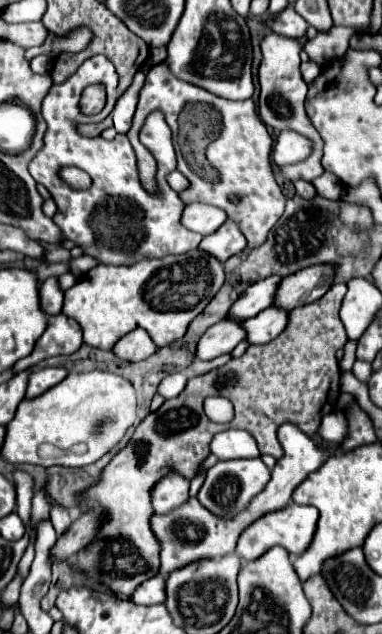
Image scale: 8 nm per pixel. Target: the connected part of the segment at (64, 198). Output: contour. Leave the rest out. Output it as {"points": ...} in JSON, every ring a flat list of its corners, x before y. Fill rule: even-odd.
{"points":[[102,55,88,59,74,73,74,77,70,77,70,81,62,85,52,85,42,103,42,117,48,123,44,135,44,147,30,161,28,171,36,179,36,183,46,185,52,199,56,201,58,211,54,215,54,223,62,229,62,235,74,241,78,247,82,247,84,255,94,257,98,263,130,265,140,259,180,255,190,249,196,249,198,243,202,241,202,235,190,233,186,227,180,225,184,203,178,199,178,193,172,191,170,185,166,183,166,175,176,169,176,155,174,155,172,132,162,111,152,111,140,129,140,143,156,159,158,193,148,193,140,183,136,155,128,137,118,135,112,141,104,141,102,137,94,139,82,137,76,131,76,123,100,123,110,115,110,111,118,101,116,85,118,85,116,69,112,61,108,61],[86,83,106,83,108,101,98,115,84,115,80,111,80,93,86,87],[66,165,84,169,92,177,92,187,88,191,74,191,66,187,64,181,58,177,58,169]]}

